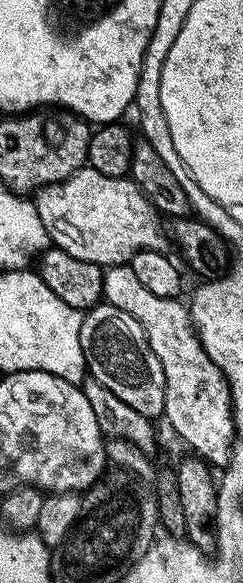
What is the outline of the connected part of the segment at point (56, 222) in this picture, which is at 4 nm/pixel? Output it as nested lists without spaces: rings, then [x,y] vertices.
[[[84,167],[66,181],[37,190],[35,204],[50,242],[56,248],[67,251],[67,255],[75,255],[75,259],[87,259],[87,263],[95,263],[102,267],[124,265],[139,251],[161,251],[166,248],[165,241],[167,245],[167,229],[166,226],[165,229],[161,226],[162,214],[157,212],[157,208],[150,203],[147,195],[143,195],[141,188],[128,176],[108,177],[99,175],[99,171]]]

